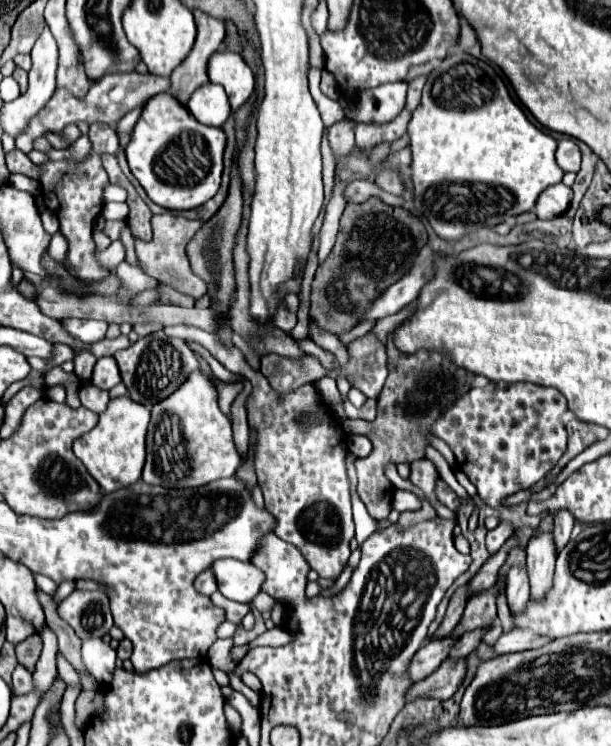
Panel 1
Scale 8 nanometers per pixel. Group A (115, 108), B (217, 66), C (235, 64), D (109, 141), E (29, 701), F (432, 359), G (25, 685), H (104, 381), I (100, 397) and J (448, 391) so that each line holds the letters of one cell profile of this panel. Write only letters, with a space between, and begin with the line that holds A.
A
B C
D
E
F J
G
H
I

